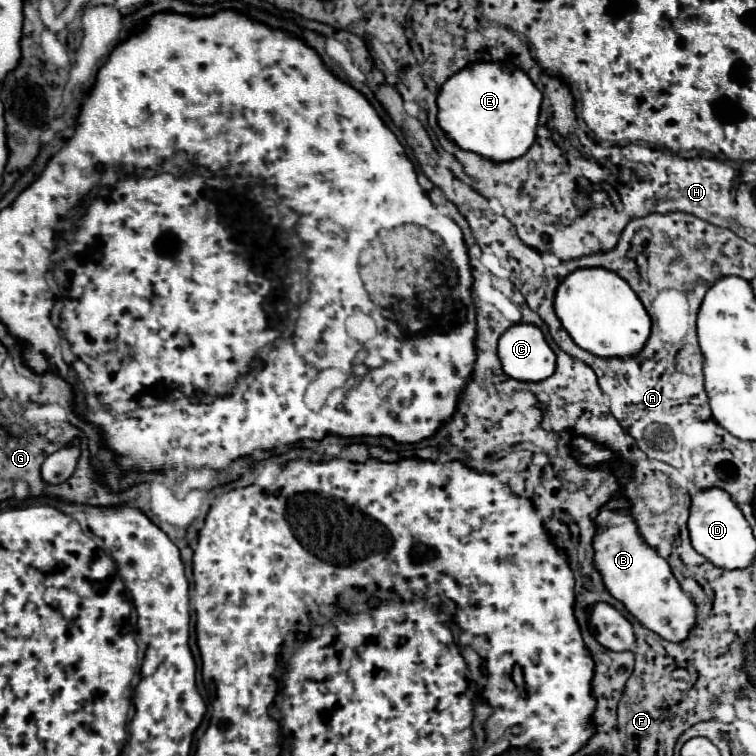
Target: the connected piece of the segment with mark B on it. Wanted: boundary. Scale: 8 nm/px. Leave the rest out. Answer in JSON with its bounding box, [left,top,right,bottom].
[593,499,697,643]

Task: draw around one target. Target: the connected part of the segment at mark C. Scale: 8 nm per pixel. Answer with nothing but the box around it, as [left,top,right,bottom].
[499,323,555,383]

